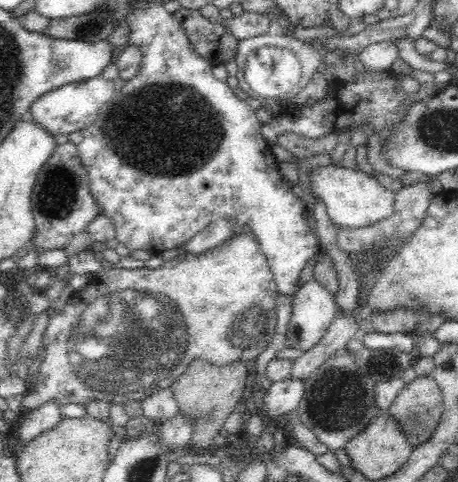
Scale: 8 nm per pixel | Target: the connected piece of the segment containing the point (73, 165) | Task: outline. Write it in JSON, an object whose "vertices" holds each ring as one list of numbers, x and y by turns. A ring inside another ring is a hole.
{"vertices":[[72,141,58,144,42,166,32,191,31,208,35,219,34,243,39,253,48,249,64,249,76,233,85,231,88,224,101,213,90,190,88,170,80,159,77,145]]}

